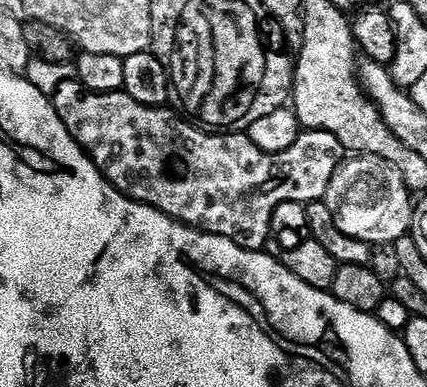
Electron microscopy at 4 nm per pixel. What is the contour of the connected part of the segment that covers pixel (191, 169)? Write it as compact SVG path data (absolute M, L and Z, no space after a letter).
M77 79L60 83L52 100L64 127L68 127L79 145L93 156L95 165L105 172L106 180L121 193L166 213L173 221L181 221L191 229L223 237L245 249L262 251L267 248L266 241L271 240L270 228L274 214L270 205L280 207L282 197L303 203L323 200L327 196L325 193L331 192L334 175L344 161L340 139L331 133L303 131L288 152L265 153L256 147L256 143L252 143L245 132L207 131L190 124L173 108L148 107L144 103L136 103L136 99L124 91L92 93Z

